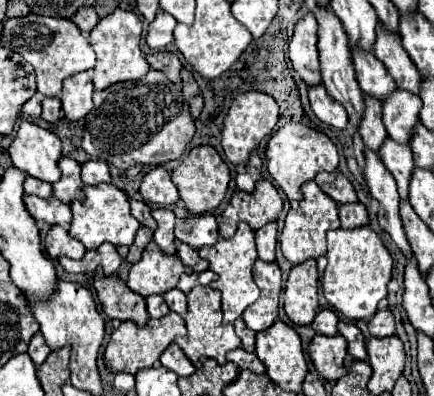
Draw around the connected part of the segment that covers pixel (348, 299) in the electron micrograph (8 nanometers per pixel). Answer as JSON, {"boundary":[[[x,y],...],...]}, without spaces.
{"boundary":[[[367,226],[363,228],[337,228],[327,234],[327,268],[323,272],[323,294],[327,302],[351,320],[371,320],[377,312],[379,300],[387,296],[387,284],[391,280],[393,260],[381,238]]]}

